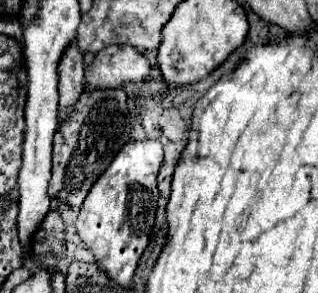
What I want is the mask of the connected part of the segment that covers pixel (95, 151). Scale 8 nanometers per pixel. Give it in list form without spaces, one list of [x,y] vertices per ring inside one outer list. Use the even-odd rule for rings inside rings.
[[[84,89],[72,115],[68,115],[54,135],[54,167],[48,193],[66,205],[80,207],[94,181],[108,169],[114,155],[130,139],[132,127],[128,125],[126,91],[116,89]],[[116,123],[126,123],[118,125]]]

